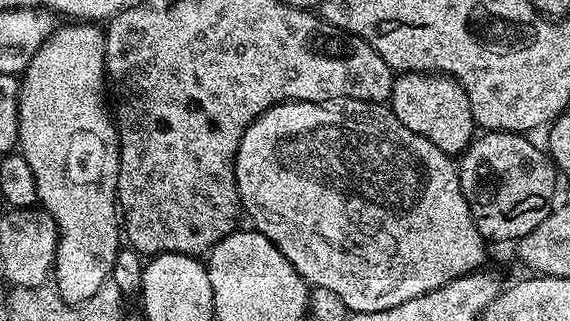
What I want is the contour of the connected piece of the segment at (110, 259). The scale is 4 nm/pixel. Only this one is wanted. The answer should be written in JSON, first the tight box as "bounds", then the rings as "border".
{"bounds":[19,20,121,304],"border":[[[81,20],[76,24],[65,24],[62,28],[54,29],[53,35],[35,52],[35,56],[20,75],[21,91],[19,92],[19,152],[31,166],[31,176],[35,176],[37,201],[40,209],[48,212],[57,225],[57,255],[53,261],[51,271],[52,281],[55,283],[58,298],[66,304],[84,304],[91,301],[95,292],[103,288],[103,284],[110,281],[115,256],[119,249],[119,207],[117,205],[117,181],[119,180],[119,156],[121,143],[117,141],[117,128],[111,117],[110,107],[107,105],[107,75],[105,72],[105,35],[102,27]]]}

